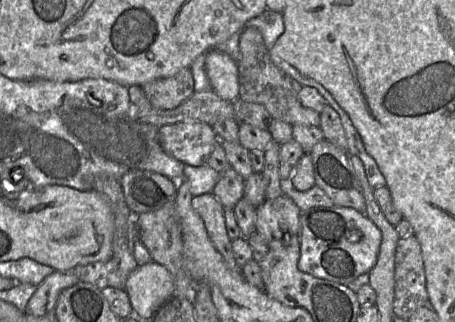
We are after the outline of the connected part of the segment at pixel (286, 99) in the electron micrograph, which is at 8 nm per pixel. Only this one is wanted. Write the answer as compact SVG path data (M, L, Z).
M247 28L241 34L237 67L239 99L262 105L271 118L282 120L290 125L320 126L320 114L302 106L298 99L302 86L275 65L258 29Z

